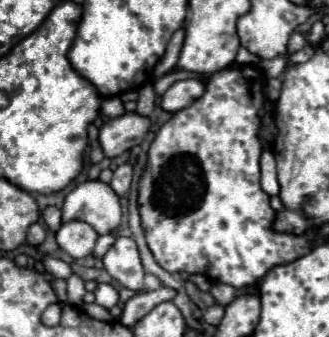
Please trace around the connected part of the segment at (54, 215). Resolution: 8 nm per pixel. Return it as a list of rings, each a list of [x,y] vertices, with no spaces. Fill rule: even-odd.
[[[47,207],[43,211],[43,221],[51,231],[57,231],[63,223],[61,223],[61,211],[57,207]]]

